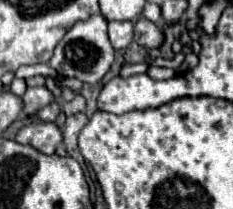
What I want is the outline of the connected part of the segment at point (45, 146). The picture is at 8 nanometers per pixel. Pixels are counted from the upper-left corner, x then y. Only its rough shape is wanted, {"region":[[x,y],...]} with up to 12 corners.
{"region":[[32,122],[18,132],[16,142],[54,154],[62,142],[56,122]]}

